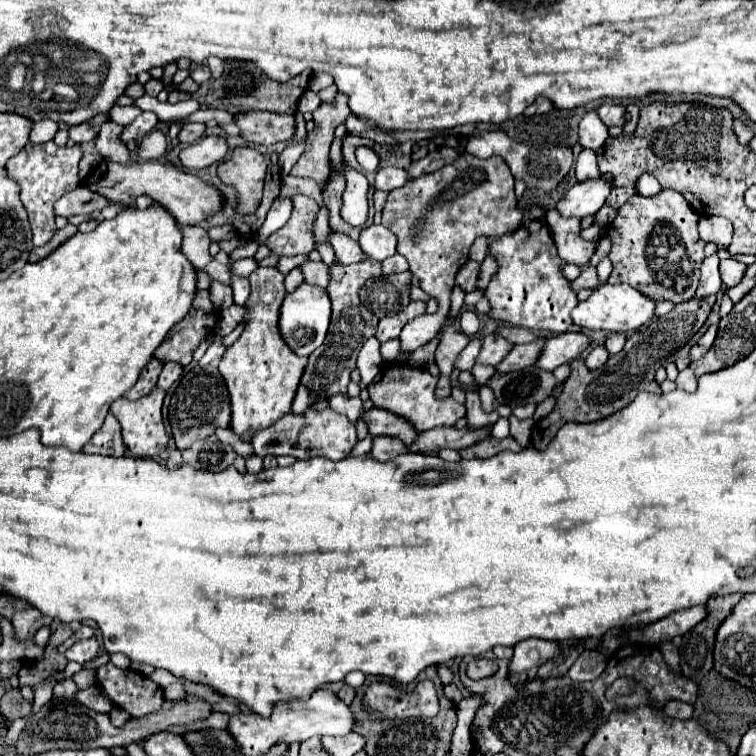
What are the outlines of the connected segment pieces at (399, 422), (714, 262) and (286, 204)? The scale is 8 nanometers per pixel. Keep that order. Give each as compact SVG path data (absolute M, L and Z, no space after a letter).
M372 409L362 415L362 419L368 423L368 431L372 435L388 435L398 437L406 445L412 445L420 433L412 431L412 425L404 421L404 417L396 417L396 413L388 413L386 409Z
M712 255L712 257L706 257L700 271L702 271L702 277L700 277L700 285L698 285L698 291L694 295L694 299L704 299L708 295L714 295L720 291L722 287L722 281L720 281L720 273L718 273L718 257Z
M278 197L278 199L272 203L272 207L270 207L270 211L267 213L264 225L262 225L262 227L258 229L258 233L254 235L254 241L256 241L258 245L262 245L262 243L270 237L272 231L277 231L282 228L290 217L290 209L292 209L290 199Z

